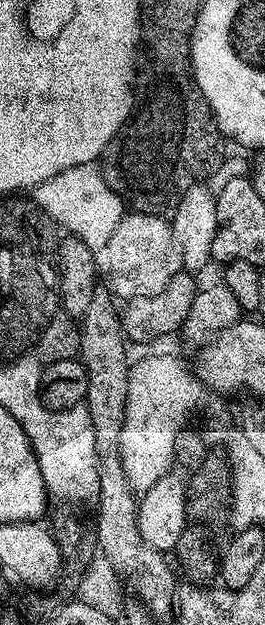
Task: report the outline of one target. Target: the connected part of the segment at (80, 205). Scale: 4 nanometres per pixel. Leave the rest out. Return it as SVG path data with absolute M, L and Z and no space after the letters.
M96 163L75 166L47 178L47 182L32 189L35 202L46 212L53 222L71 222L75 226L77 237L90 242L103 242L115 234L115 226L123 215L123 201L107 186L101 177L100 167Z

